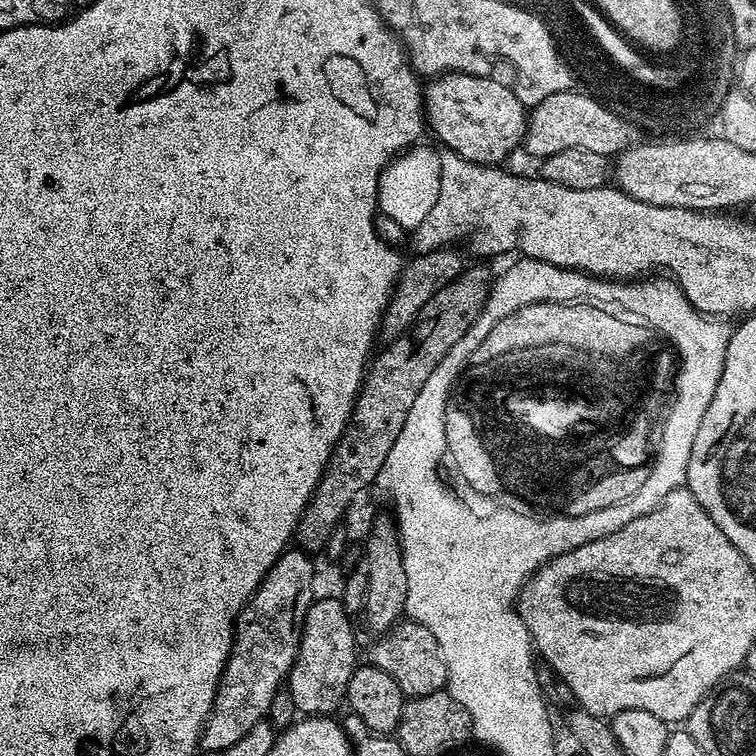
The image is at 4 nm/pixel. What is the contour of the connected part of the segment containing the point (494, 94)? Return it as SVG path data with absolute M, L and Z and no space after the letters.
M446 72L429 79L423 94L427 127L445 144L443 147L447 151L457 152L459 156L475 164L500 166L515 148L521 147L524 133L528 130L529 113L526 111L526 105L509 88L502 86L502 82L494 82L488 76Z

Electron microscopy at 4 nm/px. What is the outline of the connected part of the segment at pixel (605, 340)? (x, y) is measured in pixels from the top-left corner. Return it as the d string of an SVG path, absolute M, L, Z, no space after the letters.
M547 300L522 306L514 310L514 314L506 314L506 318L502 318L502 322L497 322L490 334L486 334L478 350L474 350L476 360L488 360L488 356L508 352L508 348L524 348L524 344L548 344L548 340L564 340L564 344L588 344L592 352L639 352L650 335L647 327L604 306L587 302L582 308L571 308L570 305L556 308L556 305L558 302Z

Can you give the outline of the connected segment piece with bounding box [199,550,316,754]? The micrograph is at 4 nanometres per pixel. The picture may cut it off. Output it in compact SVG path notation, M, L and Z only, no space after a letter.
M286 550L281 554L247 606L240 611L232 653L220 675L212 713L200 734L201 753L223 754L250 730L250 726L265 719L270 702L274 702L274 694L287 681L288 671L294 666L304 619L314 599L312 587L316 584L316 568L309 553L292 551Z

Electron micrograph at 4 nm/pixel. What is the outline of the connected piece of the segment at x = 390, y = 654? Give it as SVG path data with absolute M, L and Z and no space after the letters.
M401 619L383 638L371 645L371 663L377 668L386 670L394 682L404 691L405 697L425 696L445 691L448 687L448 671L442 658L442 650L438 646L438 638L426 630L426 626L415 620Z

